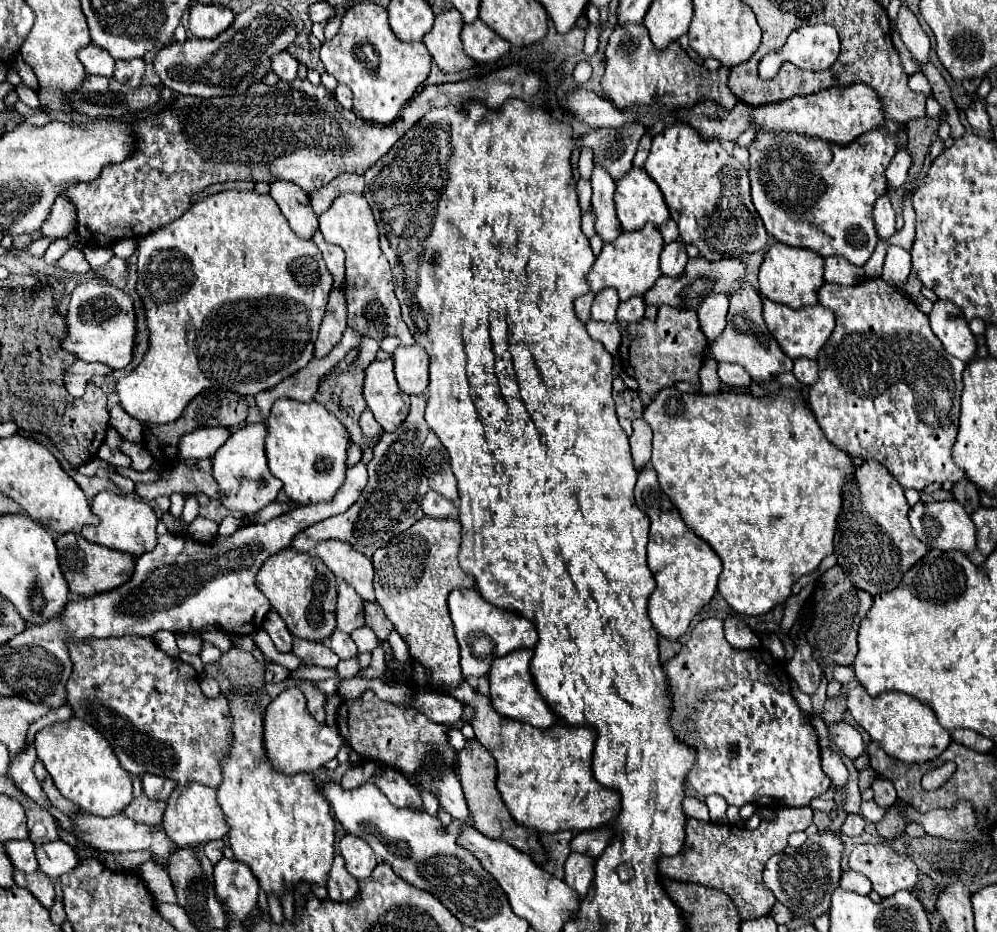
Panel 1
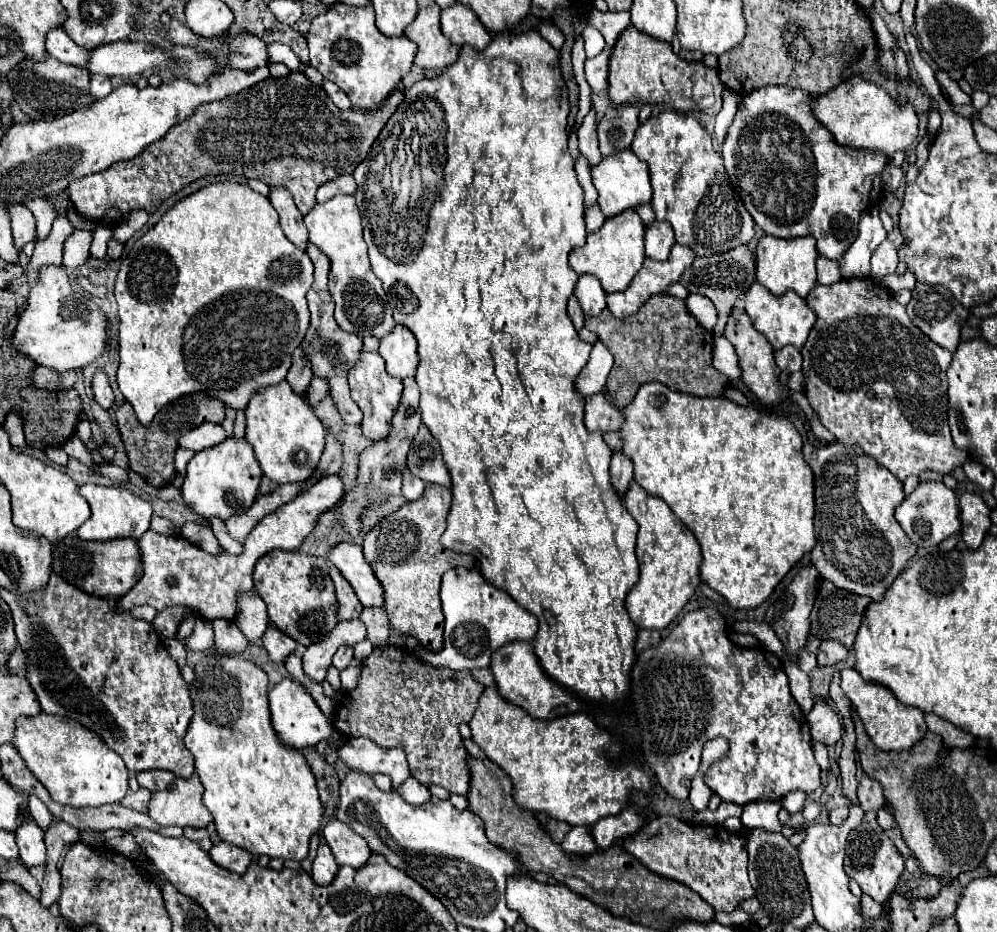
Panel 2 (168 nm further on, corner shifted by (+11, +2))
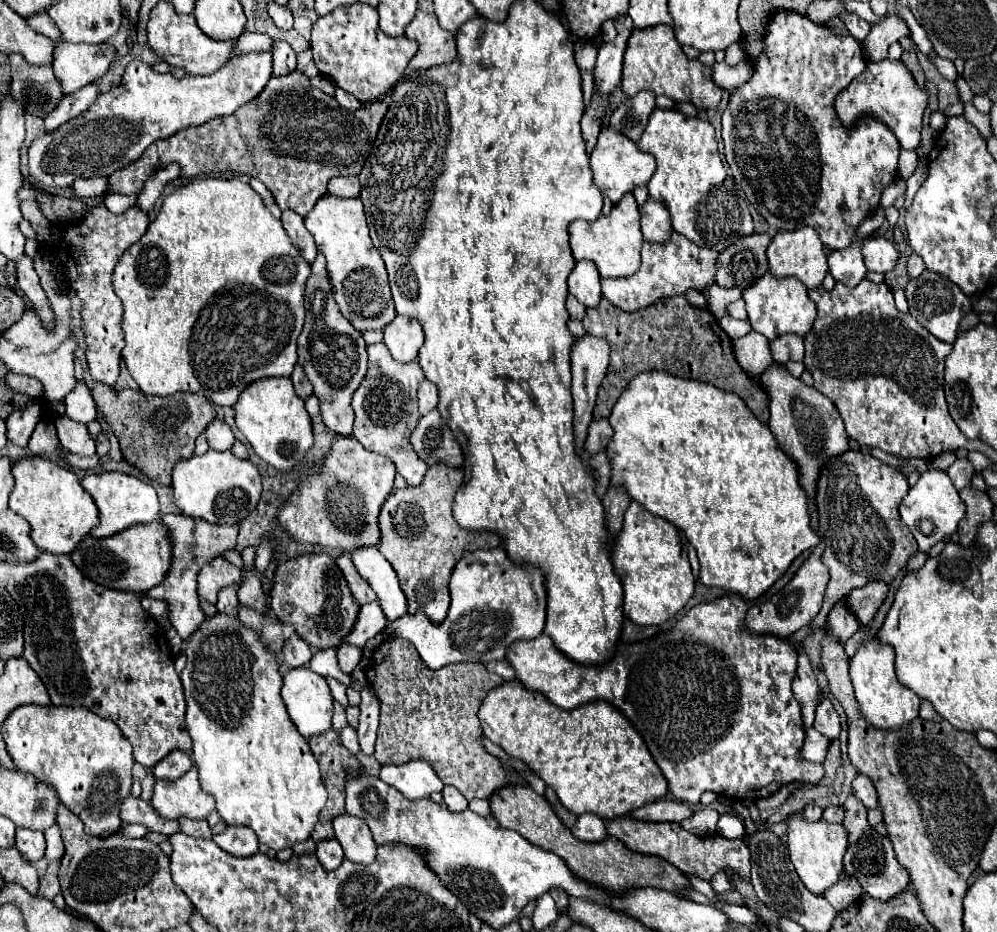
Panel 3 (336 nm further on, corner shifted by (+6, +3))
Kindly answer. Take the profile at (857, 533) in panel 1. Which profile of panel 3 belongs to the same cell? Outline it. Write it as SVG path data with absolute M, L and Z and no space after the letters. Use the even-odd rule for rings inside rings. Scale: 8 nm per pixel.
M853 449L831 457L823 465L817 479L815 507L819 515L819 531L825 541L821 561L829 569L831 579L821 613L789 639L803 641L815 629L823 629L831 607L851 589L859 589L867 585L867 581L883 581L891 585L895 575L907 565L909 557L917 553L917 541L907 525L903 525L897 511L907 491L907 477L899 469Z

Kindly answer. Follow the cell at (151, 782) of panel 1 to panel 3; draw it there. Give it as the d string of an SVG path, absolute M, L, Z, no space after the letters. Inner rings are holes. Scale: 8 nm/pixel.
M173 751L171 755L167 755L163 761L159 761L151 771L155 775L155 779L167 779L167 781L173 781L173 779L179 779L183 773L187 773L191 769L191 759L187 753L181 753L181 751Z

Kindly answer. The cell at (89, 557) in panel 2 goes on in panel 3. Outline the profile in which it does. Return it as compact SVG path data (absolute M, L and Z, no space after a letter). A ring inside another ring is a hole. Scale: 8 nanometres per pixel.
M153 521L149 525L133 525L131 529L125 529L123 533L111 535L107 539L95 539L87 535L69 557L79 567L79 571L97 585L117 591L145 593L151 587L159 585L159 581L163 581L165 573L169 571L171 547L167 529L161 523Z

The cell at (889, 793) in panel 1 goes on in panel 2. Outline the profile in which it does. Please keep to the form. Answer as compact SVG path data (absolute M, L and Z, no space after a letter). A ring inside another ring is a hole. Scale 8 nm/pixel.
M862 776L862 780L858 782L858 800L862 810L880 810L884 806L884 794L882 794L882 786L878 786L878 782L874 782L868 776Z

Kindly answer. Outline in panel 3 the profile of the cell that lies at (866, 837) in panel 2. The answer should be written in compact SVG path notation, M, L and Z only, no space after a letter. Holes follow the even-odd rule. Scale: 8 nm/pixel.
M873 827L867 829L867 833L863 833L863 837L857 843L849 845L843 863L847 875L859 879L863 891L873 899L887 901L897 893L901 893L903 889L907 889L909 885L909 873L903 869L903 865L899 865L891 841L887 837L881 837Z

